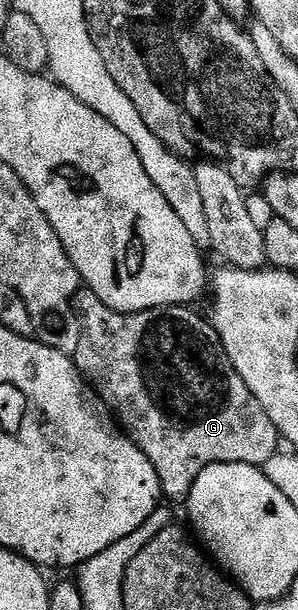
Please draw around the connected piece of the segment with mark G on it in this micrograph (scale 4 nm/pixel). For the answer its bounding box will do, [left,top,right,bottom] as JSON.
[73,288,279,499]

